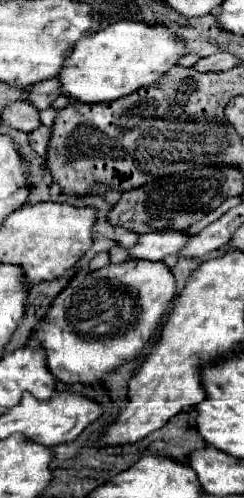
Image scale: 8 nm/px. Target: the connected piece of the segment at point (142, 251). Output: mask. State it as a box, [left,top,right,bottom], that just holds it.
[130,228,190,260]

